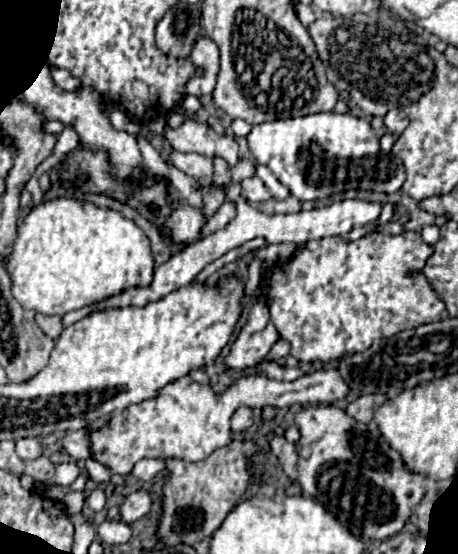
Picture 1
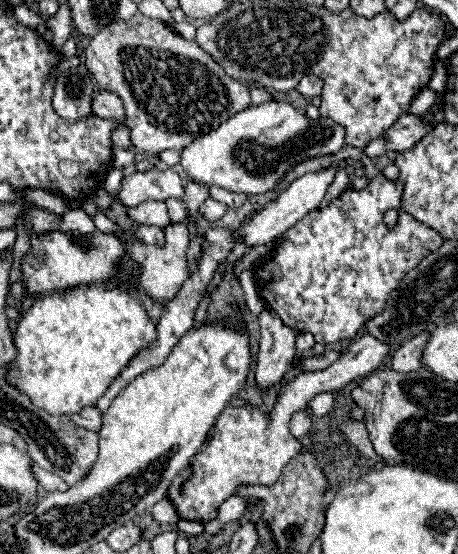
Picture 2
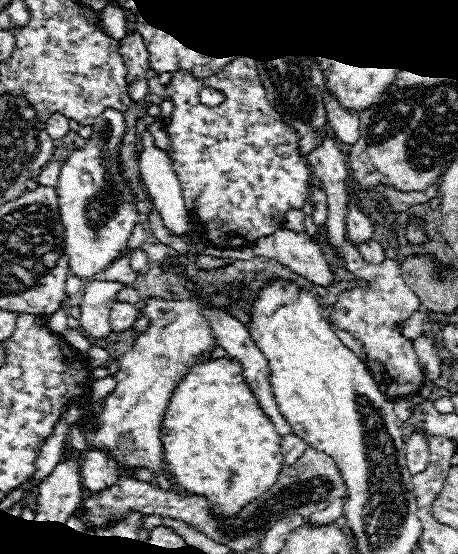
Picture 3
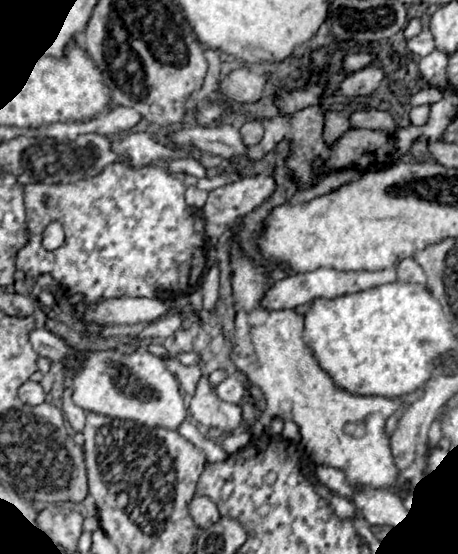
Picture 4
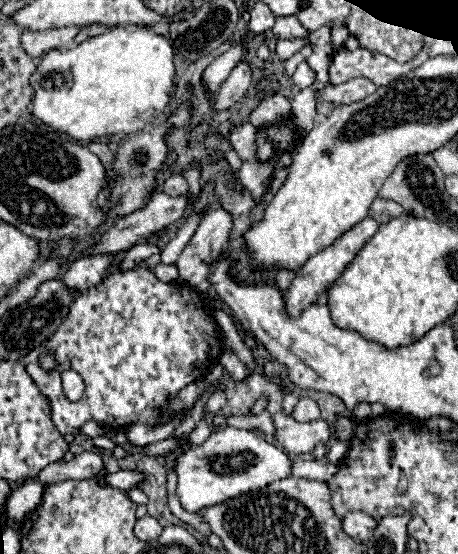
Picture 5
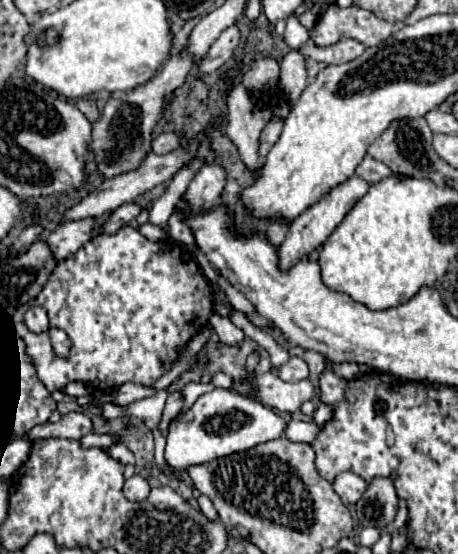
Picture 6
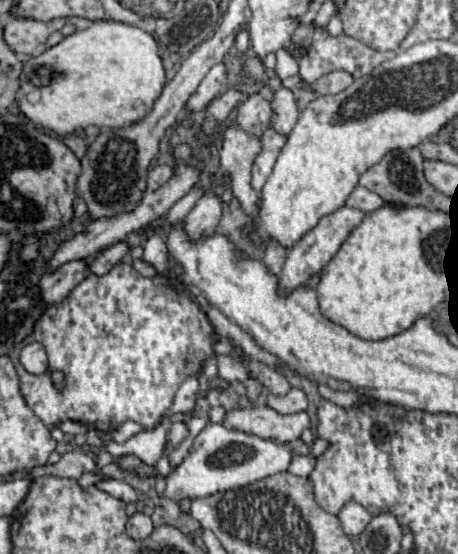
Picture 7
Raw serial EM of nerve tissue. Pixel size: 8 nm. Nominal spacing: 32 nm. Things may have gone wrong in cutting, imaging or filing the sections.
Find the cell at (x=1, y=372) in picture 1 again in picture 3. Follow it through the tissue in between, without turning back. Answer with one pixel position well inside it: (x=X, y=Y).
(x=332, y=512)

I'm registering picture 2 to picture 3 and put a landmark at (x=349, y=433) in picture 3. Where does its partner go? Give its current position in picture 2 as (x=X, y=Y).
(x=123, y=466)

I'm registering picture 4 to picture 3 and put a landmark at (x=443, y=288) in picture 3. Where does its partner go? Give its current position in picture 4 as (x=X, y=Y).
(x=309, y=78)

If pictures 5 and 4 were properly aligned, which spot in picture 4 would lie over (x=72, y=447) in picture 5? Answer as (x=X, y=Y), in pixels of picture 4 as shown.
(x=17, y=285)

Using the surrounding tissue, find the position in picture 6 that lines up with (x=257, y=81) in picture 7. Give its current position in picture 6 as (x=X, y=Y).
(x=267, y=49)

